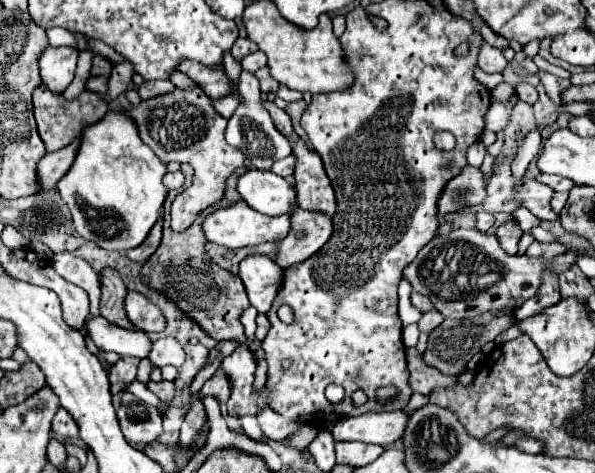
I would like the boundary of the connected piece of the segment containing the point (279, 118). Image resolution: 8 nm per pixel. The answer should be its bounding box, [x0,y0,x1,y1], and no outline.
[263,101,335,217]

